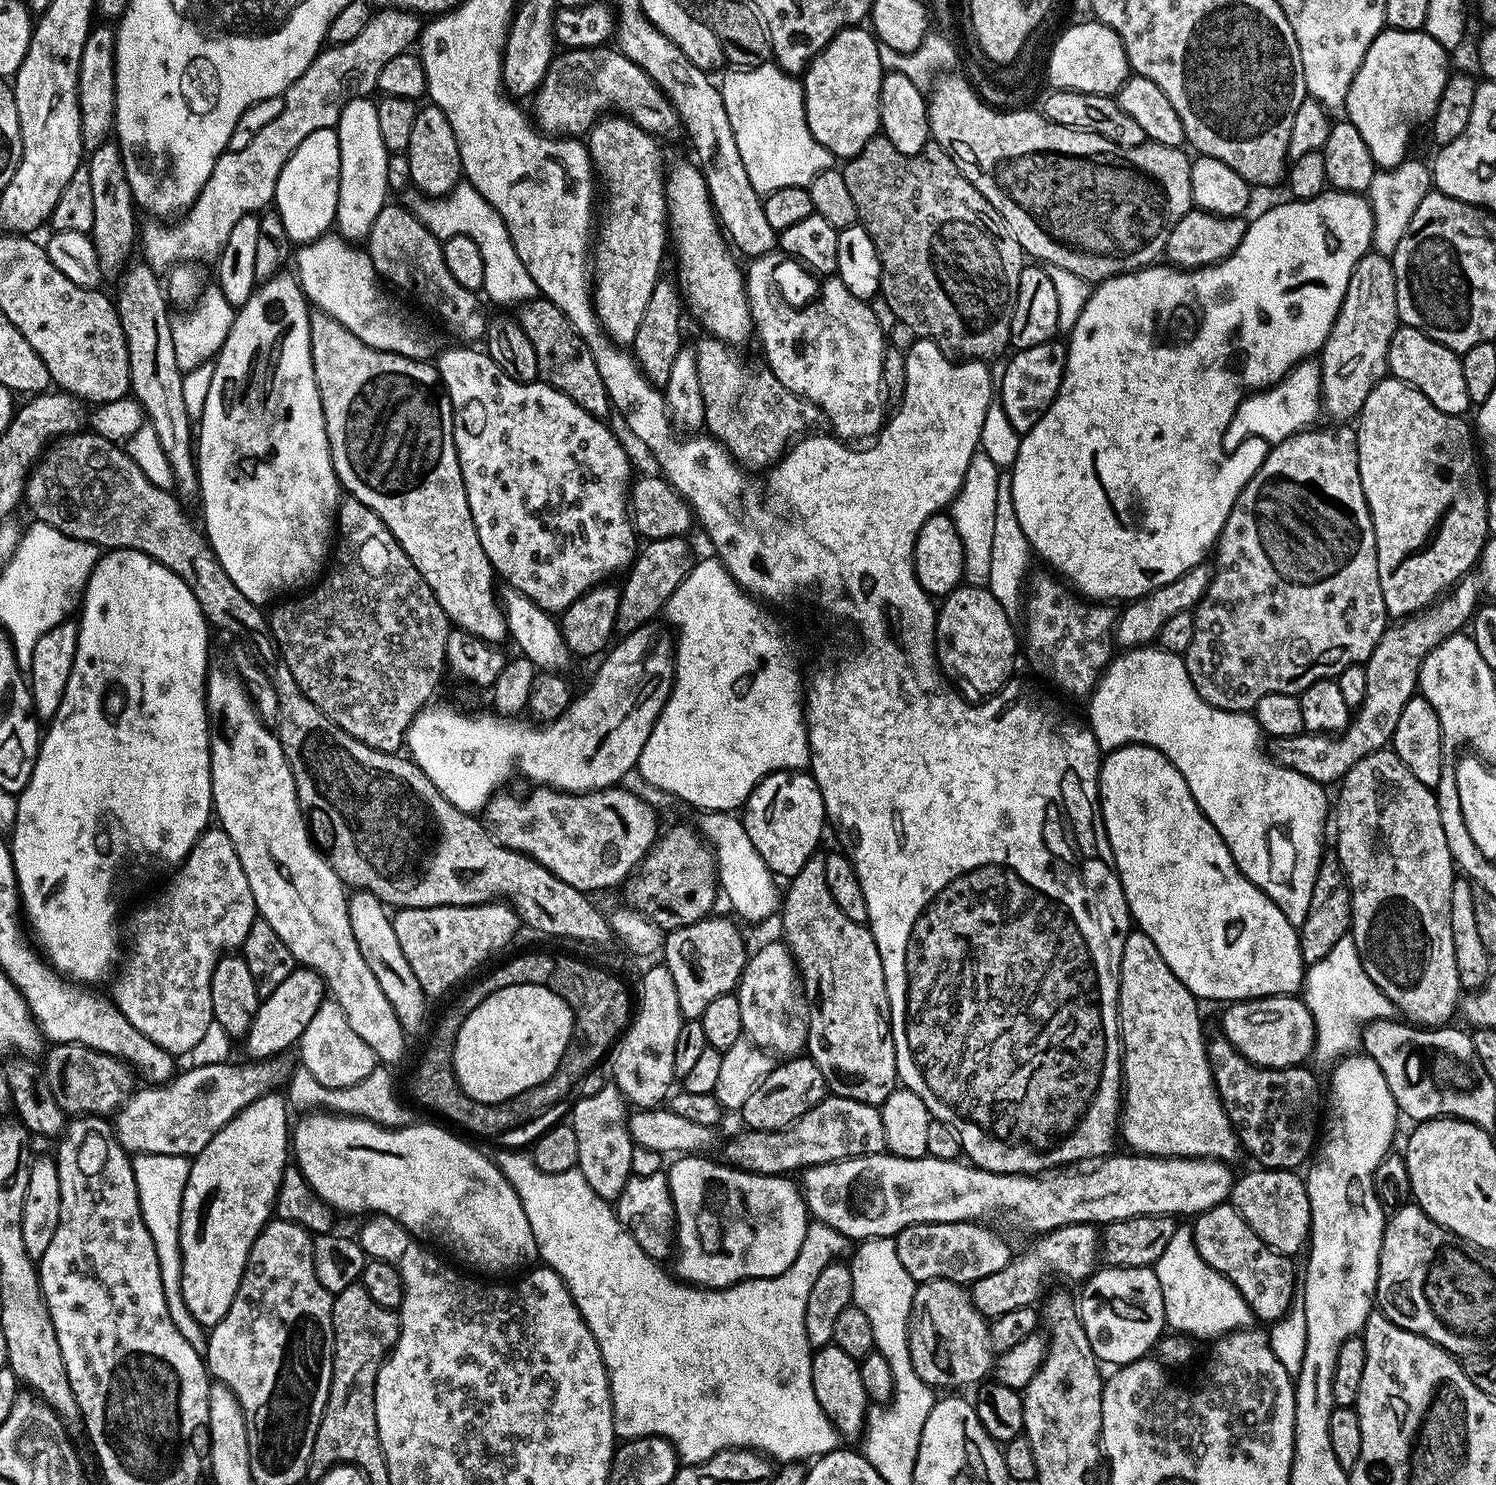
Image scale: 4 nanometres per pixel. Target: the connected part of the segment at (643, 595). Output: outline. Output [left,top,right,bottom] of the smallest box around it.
[616,536,694,634]

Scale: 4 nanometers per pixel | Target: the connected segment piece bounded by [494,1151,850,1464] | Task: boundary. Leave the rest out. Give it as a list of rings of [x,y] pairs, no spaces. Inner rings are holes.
[[[527,1151],[495,1153],[494,1159],[504,1177],[510,1182],[510,1186],[514,1186],[522,1202],[522,1210],[526,1210],[530,1230],[534,1230],[539,1259],[564,1279],[564,1284],[570,1290],[586,1326],[590,1326],[590,1334],[594,1334],[598,1342],[598,1350],[608,1371],[608,1389],[612,1392],[612,1414],[616,1422],[617,1437],[662,1436],[674,1445],[677,1457],[684,1464],[701,1464],[714,1458],[714,1454],[725,1452],[727,1448],[750,1448],[776,1462],[808,1462],[813,1458],[825,1456],[828,1452],[836,1451],[837,1430],[830,1422],[830,1418],[826,1418],[822,1406],[818,1406],[818,1398],[814,1398],[812,1374],[814,1350],[806,1336],[805,1314],[807,1299],[810,1298],[810,1287],[822,1270],[839,1259],[841,1257],[839,1255],[850,1246],[847,1237],[828,1224],[811,1221],[798,1258],[780,1276],[770,1276],[766,1280],[742,1280],[739,1284],[731,1284],[728,1288],[701,1288],[681,1282],[671,1275],[668,1277],[660,1269],[663,1267],[645,1254],[632,1233],[616,1219],[613,1205],[598,1194],[594,1194],[594,1190],[590,1190],[590,1182],[582,1178],[579,1170],[558,1174],[543,1173]]]

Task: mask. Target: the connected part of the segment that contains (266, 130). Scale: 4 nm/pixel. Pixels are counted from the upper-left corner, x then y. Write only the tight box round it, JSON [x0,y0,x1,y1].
[138,44,403,274]

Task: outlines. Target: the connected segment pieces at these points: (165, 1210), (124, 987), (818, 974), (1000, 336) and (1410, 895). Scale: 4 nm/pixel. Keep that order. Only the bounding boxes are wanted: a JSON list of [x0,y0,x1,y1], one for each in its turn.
[[132,1154,192,1286],[110,826,258,1054],[782,854,898,1106],[842,134,1026,362],[1334,750,1462,1028]]

